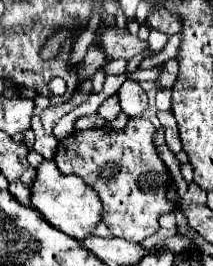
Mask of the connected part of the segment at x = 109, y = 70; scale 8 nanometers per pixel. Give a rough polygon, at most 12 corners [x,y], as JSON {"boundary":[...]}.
{"boundary":[[124,59],[104,63],[104,75],[126,71]]}

